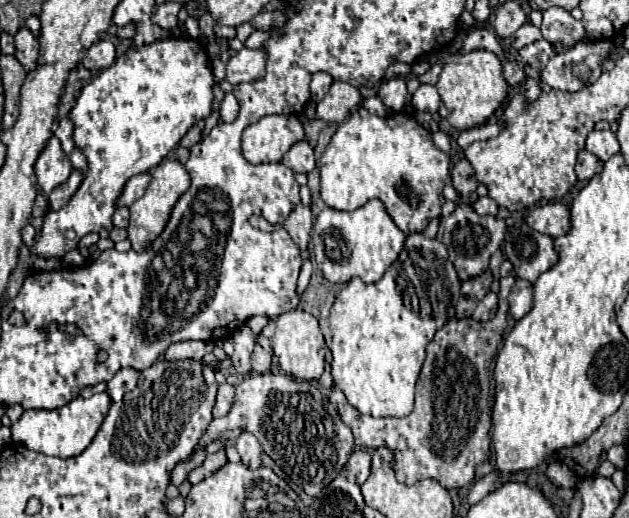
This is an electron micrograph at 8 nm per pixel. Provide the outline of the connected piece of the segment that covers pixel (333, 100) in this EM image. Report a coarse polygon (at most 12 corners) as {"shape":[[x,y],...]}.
{"shape":[[334,82],[316,106],[316,118],[344,122],[362,104],[358,88]]}

